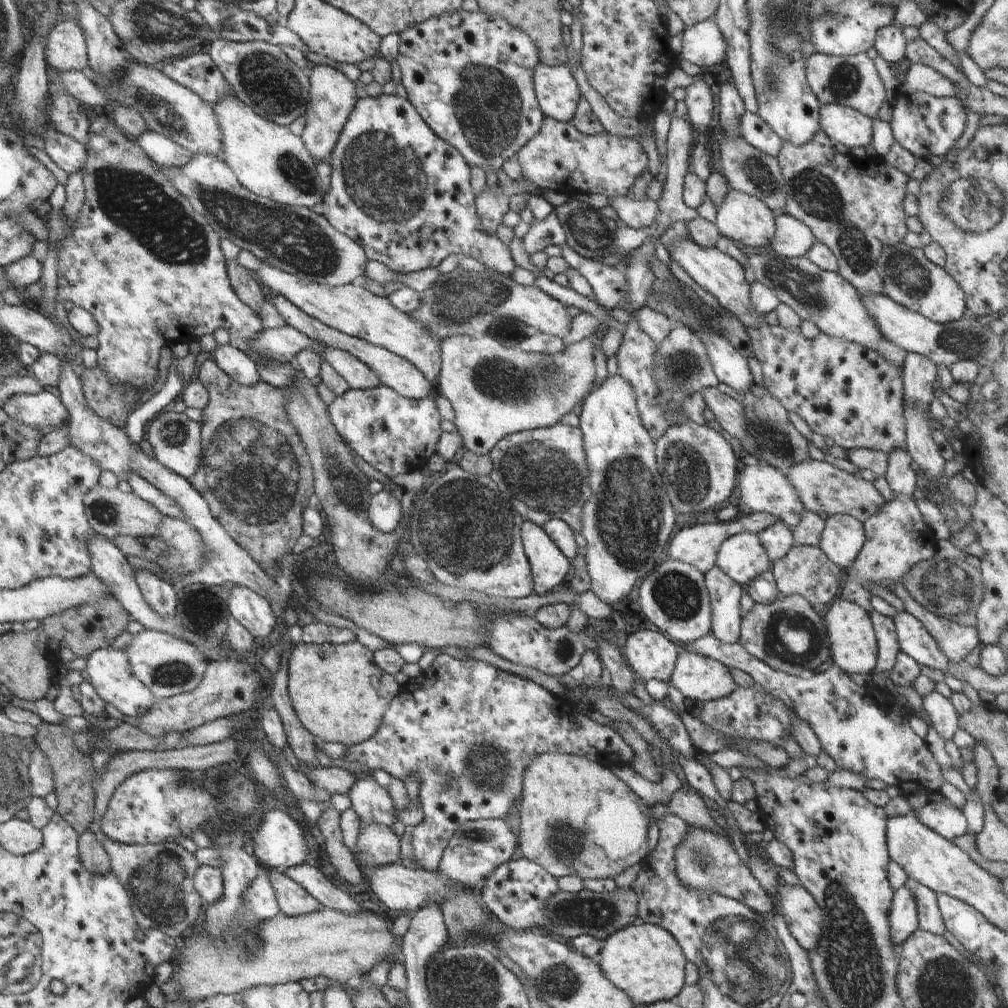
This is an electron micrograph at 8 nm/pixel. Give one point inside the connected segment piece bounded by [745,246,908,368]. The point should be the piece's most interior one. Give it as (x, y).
(824, 298)

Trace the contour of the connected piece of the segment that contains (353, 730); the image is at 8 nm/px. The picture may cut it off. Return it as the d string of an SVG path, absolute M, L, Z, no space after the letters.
M357 641L339 645L322 643L294 646L288 661L287 689L298 720L308 732L323 741L348 746L368 740L378 732L384 711L401 691L401 684L394 676L380 670L374 662L373 652Z

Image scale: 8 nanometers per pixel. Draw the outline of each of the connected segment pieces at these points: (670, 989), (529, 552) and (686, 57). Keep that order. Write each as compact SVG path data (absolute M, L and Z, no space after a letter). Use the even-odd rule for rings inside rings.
M639 922L621 928L602 943L593 961L615 987L621 988L633 1000L635 1006L672 1001L680 994L685 985L684 967L687 960L678 941L665 928Z
M523 521L521 539L534 579L533 594L546 594L558 588L568 574L570 561L537 524Z
M713 18L685 27L682 48L675 60L678 65L682 65L682 61L696 64L704 71L726 62L726 40Z

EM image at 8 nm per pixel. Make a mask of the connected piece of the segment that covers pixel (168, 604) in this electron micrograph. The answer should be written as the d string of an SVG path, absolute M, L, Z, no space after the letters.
M134 570L135 581L140 587L145 603L165 619L176 612L177 596L170 583L147 570Z

